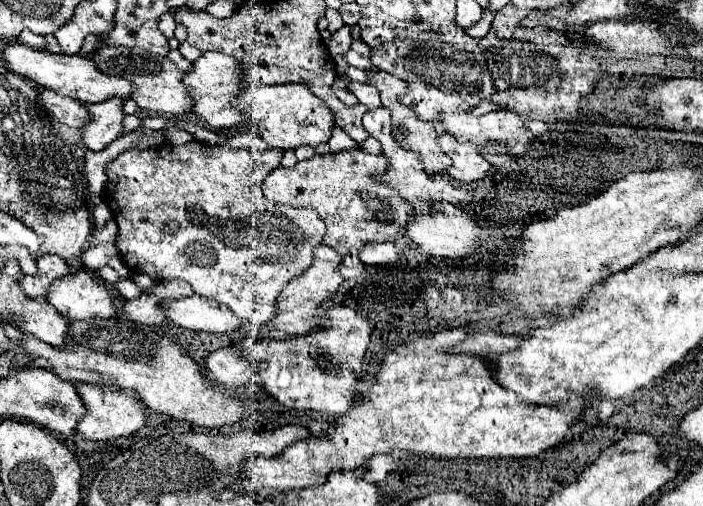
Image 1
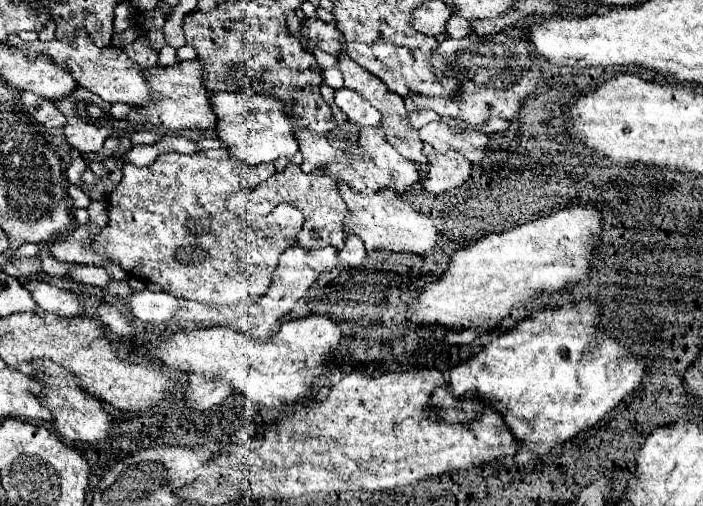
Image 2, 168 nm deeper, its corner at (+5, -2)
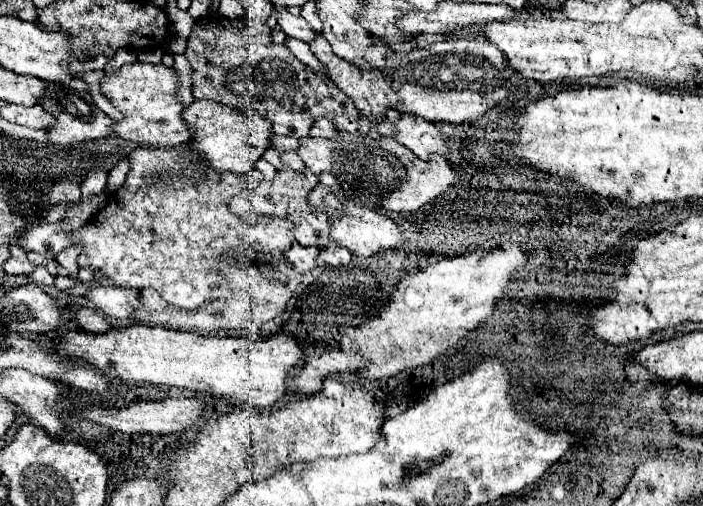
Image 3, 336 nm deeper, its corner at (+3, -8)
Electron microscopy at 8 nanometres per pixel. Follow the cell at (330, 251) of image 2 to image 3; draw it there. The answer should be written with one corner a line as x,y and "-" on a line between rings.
295,240
289,251
284,256
290,263
293,263
295,269
301,274
308,274
318,267
317,257
320,250
316,247
304,247

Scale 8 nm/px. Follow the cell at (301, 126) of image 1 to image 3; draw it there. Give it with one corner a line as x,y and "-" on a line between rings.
193,101
189,107
185,107
183,117
193,131
191,147
195,149
195,157
203,161
209,159
217,173
231,171
243,175
255,167
267,149
273,147
271,123
265,117
259,117
259,113
231,109
215,101

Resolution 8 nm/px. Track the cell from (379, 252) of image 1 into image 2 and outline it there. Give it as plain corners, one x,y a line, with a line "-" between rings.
347,235
347,237
345,237
345,247
343,247
343,251
337,253
339,261
348,264
361,263
366,256
367,251
365,251
365,247
361,245
361,239
357,239
355,235

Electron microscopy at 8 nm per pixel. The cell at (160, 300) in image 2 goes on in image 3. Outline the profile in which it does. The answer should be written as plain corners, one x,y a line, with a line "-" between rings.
97,287
97,289
91,289
85,297
91,299
95,307
101,309
107,317
131,319
137,323
135,311
141,305
139,291
121,289
121,287

